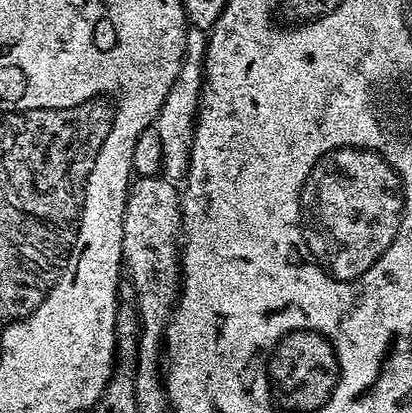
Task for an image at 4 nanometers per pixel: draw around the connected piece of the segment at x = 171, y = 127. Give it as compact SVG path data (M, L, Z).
M188 29L181 72L177 72L177 80L173 80L173 88L169 90L165 104L161 104L161 112L155 120L154 128L161 136L161 174L168 182L176 184L182 183L187 176L187 159L191 153L191 141L195 138L195 124L203 92L203 61L207 55L207 40L208 35L204 31Z

